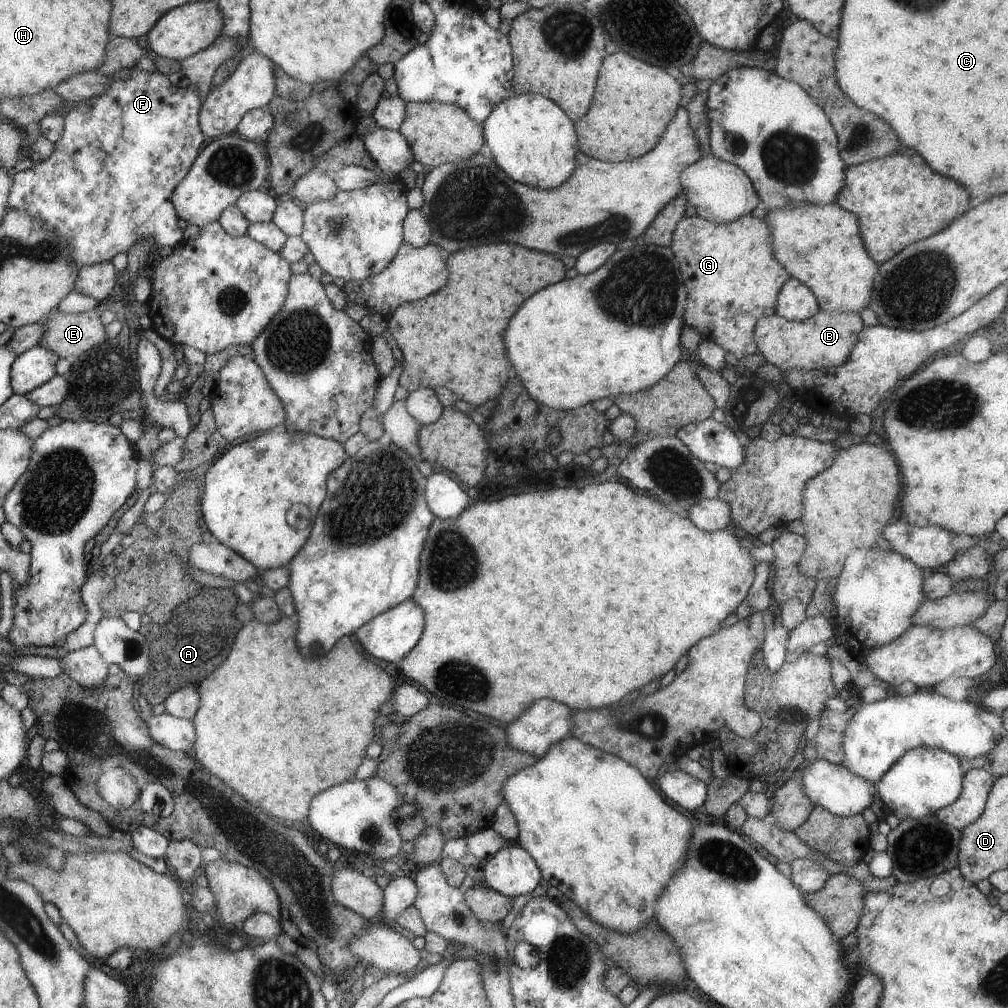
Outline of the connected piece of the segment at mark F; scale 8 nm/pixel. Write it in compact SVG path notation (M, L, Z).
M132 70L130 80L114 80L105 95L87 100L67 114L67 131L56 143L54 155L16 174L9 200L11 210L28 211L45 227L62 235L74 248L75 267L112 261L120 252L127 253L128 248L143 236L154 238L152 247L174 247L182 240L172 196L189 174L188 168L196 162L194 158L204 142L205 134L200 126L204 96L196 85L185 89L172 85L161 72Z

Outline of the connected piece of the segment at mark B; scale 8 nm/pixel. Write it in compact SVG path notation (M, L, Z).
M820 311L805 321L789 321L778 314L762 317L756 326L756 341L760 354L766 361L782 371L800 369L829 369L844 364L860 338L862 328L860 313Z

